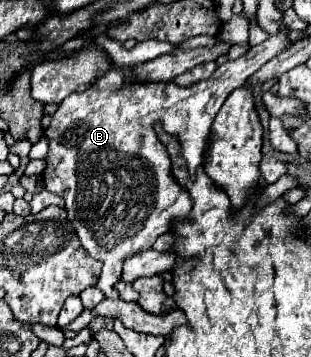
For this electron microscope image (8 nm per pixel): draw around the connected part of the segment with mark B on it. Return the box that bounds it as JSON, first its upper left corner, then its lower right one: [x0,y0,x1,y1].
[43,31,295,299]

